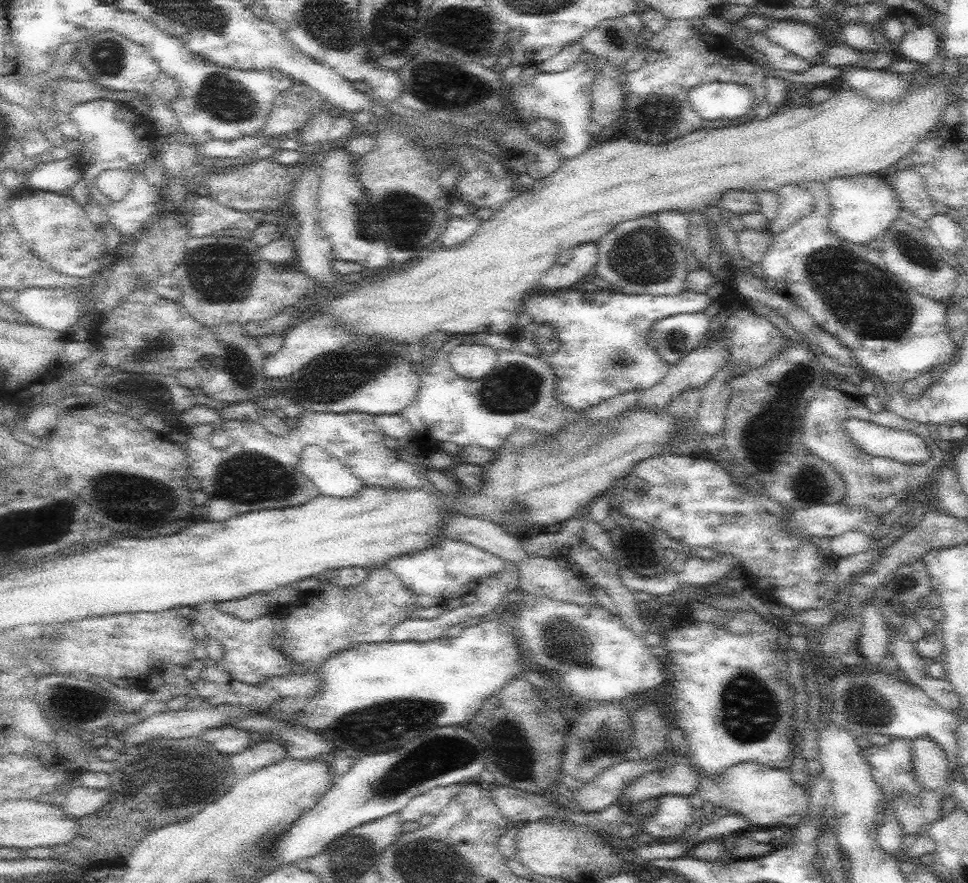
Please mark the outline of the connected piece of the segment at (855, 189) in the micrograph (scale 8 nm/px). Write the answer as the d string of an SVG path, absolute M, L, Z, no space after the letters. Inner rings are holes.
M872 173L869 175L833 178L826 184L832 203L828 226L832 234L857 245L867 245L898 220L902 204L897 197L893 182L887 174Z

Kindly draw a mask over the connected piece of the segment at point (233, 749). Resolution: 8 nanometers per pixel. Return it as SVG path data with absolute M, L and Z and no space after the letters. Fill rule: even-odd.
M232 724L206 730L205 739L218 752L230 756L243 752L250 746L250 731L241 730Z

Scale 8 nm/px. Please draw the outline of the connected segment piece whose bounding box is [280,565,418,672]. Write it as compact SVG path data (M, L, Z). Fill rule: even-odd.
M384 565L372 570L372 574L352 590L342 590L322 579L319 590L312 595L310 602L282 616L284 642L280 650L293 662L304 666L306 672L318 671L324 662L341 650L390 641L392 628L412 619L412 612L417 609L402 579Z

